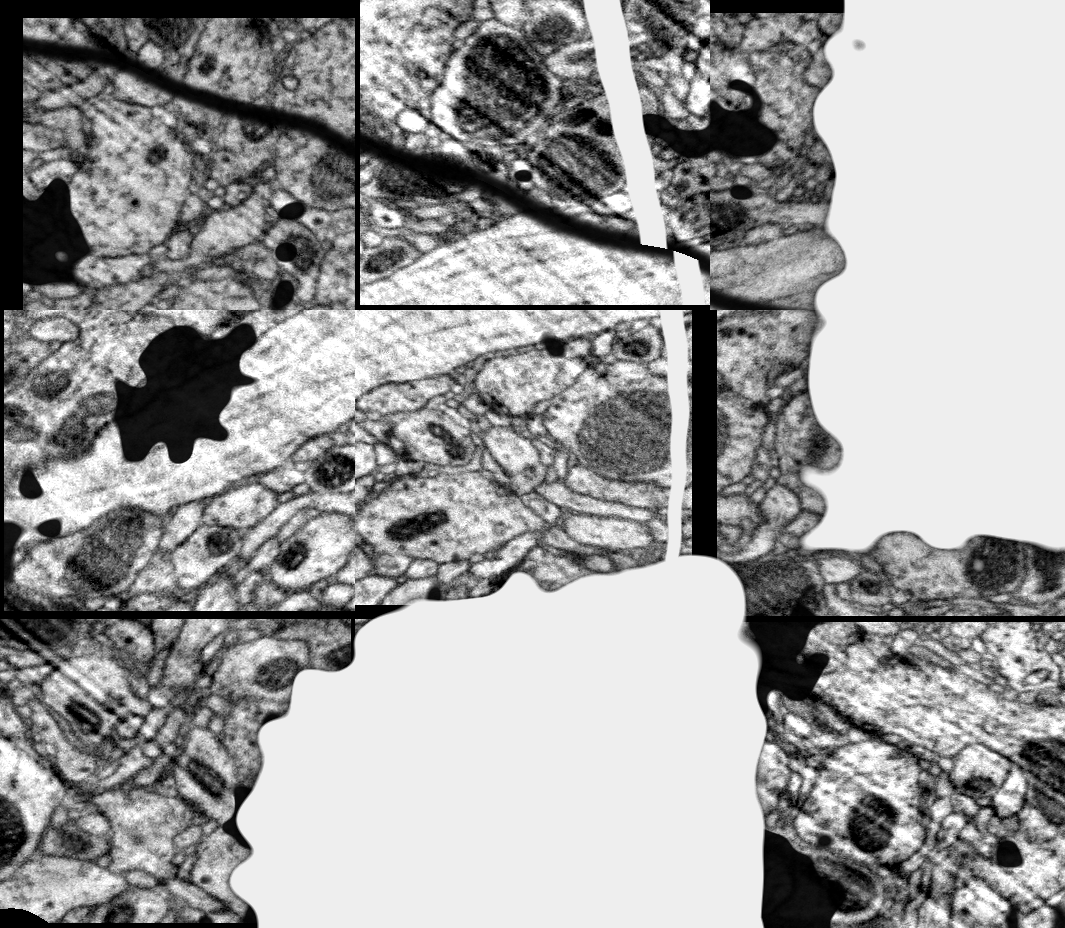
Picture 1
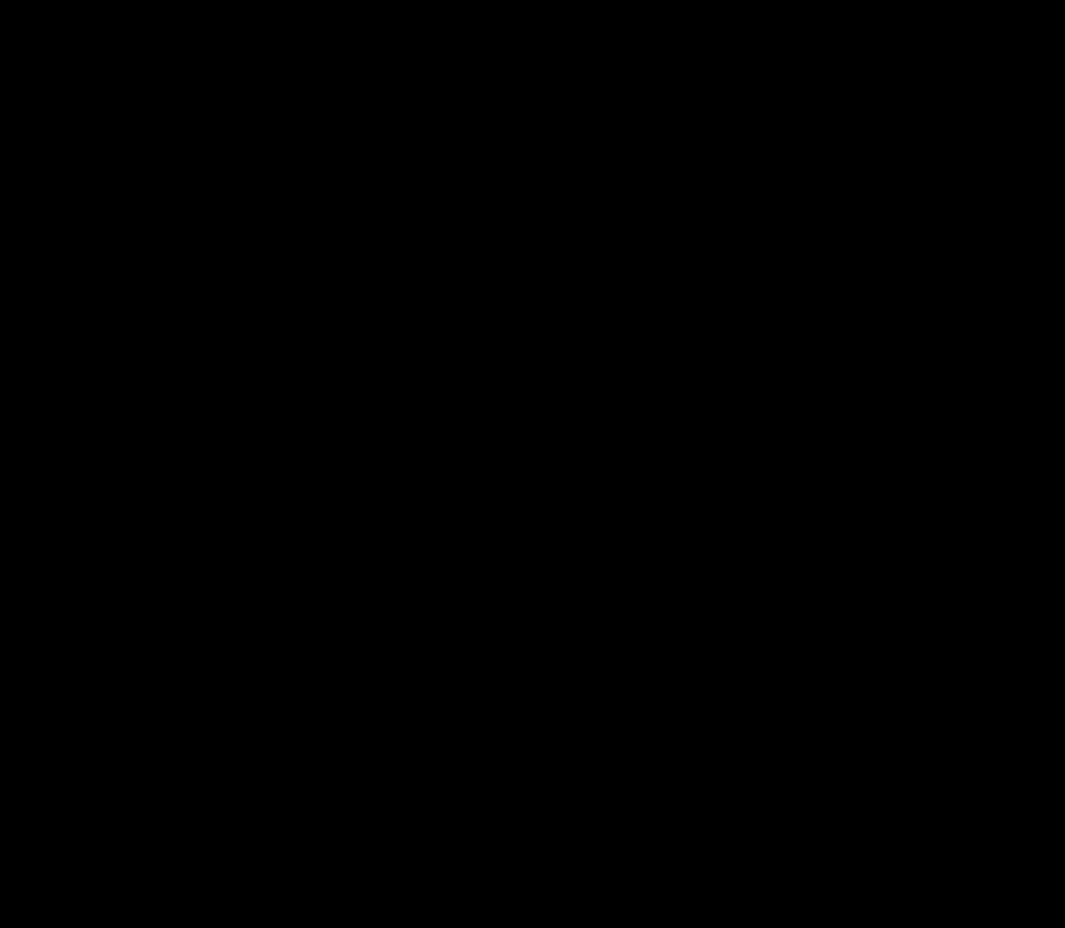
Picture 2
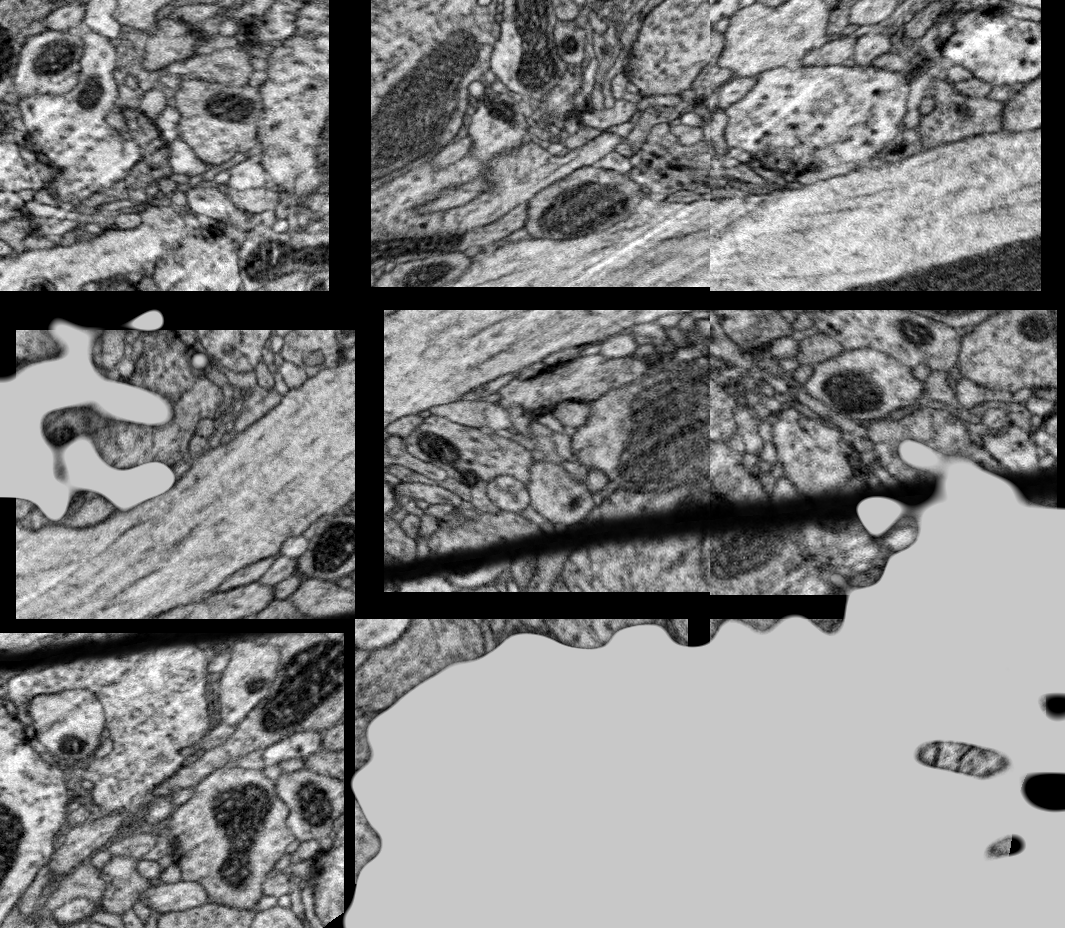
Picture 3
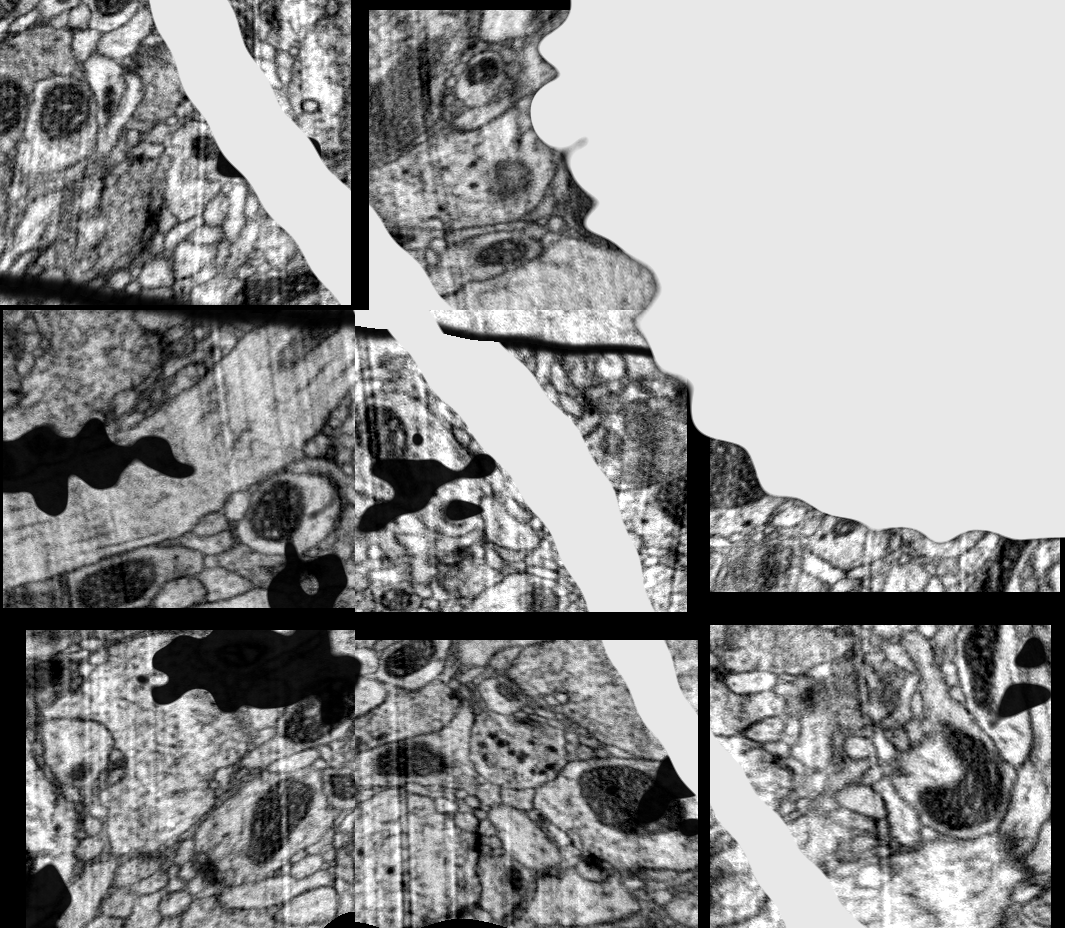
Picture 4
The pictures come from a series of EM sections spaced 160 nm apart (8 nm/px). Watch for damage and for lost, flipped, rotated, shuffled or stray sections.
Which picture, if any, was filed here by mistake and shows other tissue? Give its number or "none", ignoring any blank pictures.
none

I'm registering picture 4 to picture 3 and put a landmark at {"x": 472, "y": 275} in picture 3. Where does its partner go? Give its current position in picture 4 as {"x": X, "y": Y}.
{"x": 531, "y": 260}

